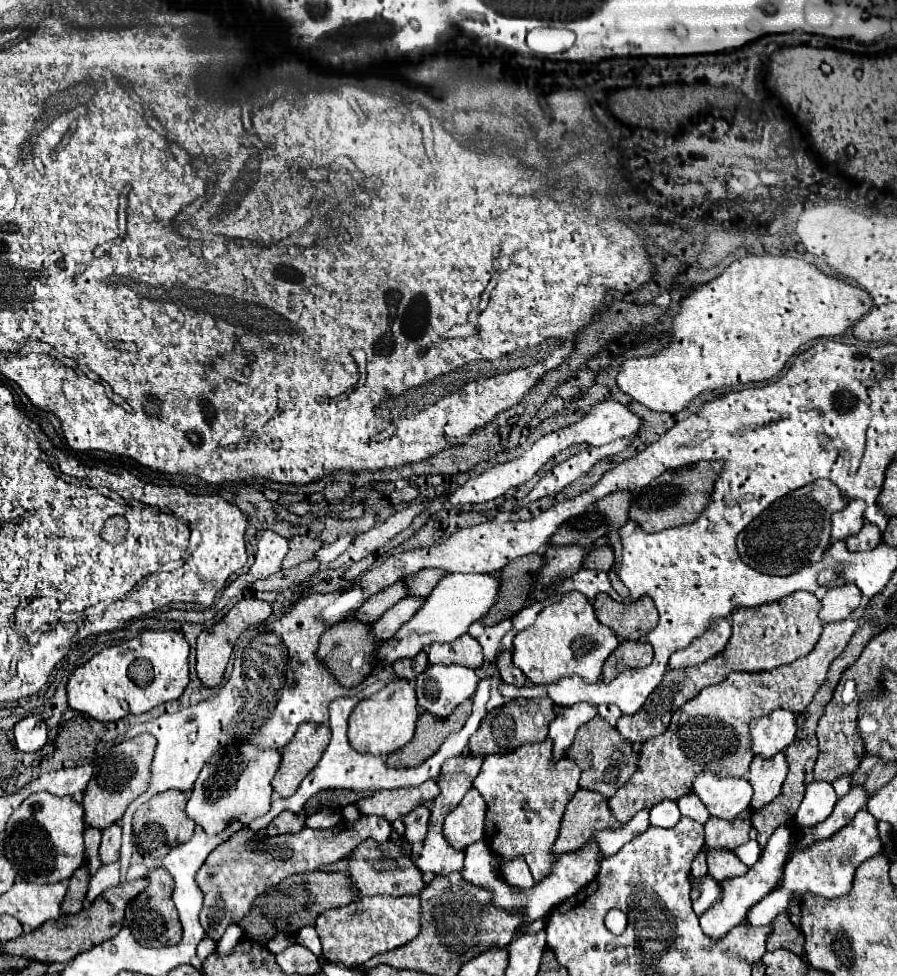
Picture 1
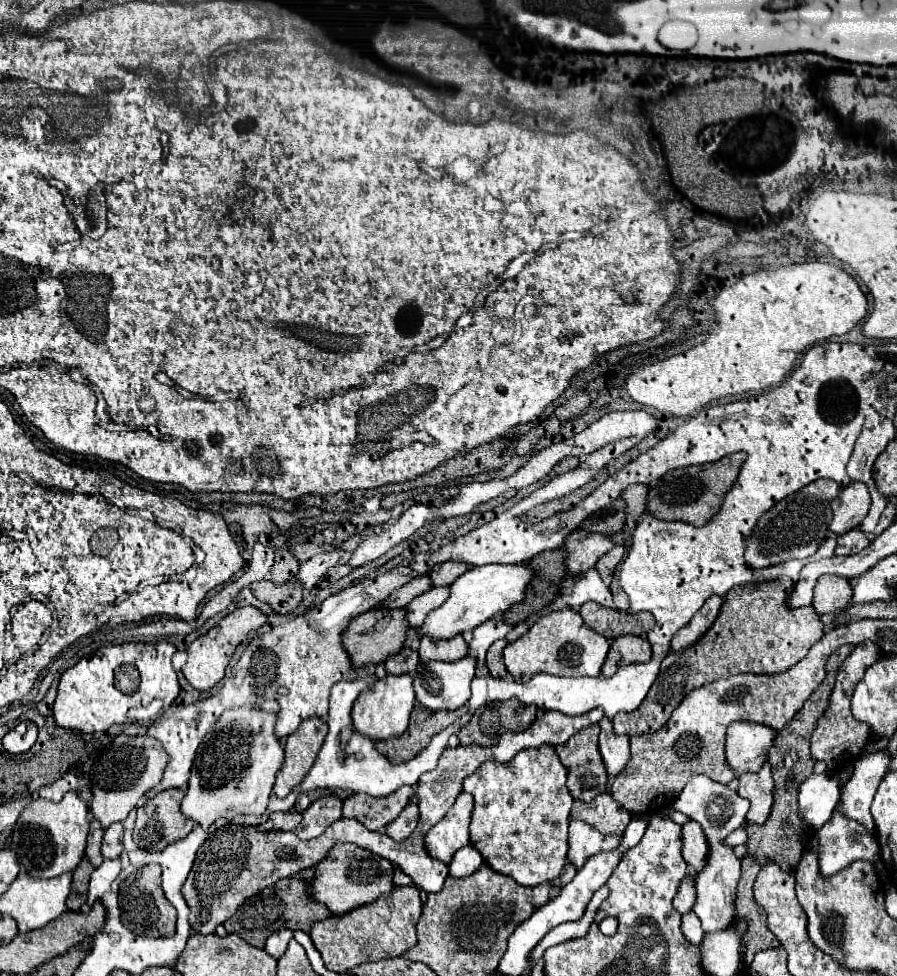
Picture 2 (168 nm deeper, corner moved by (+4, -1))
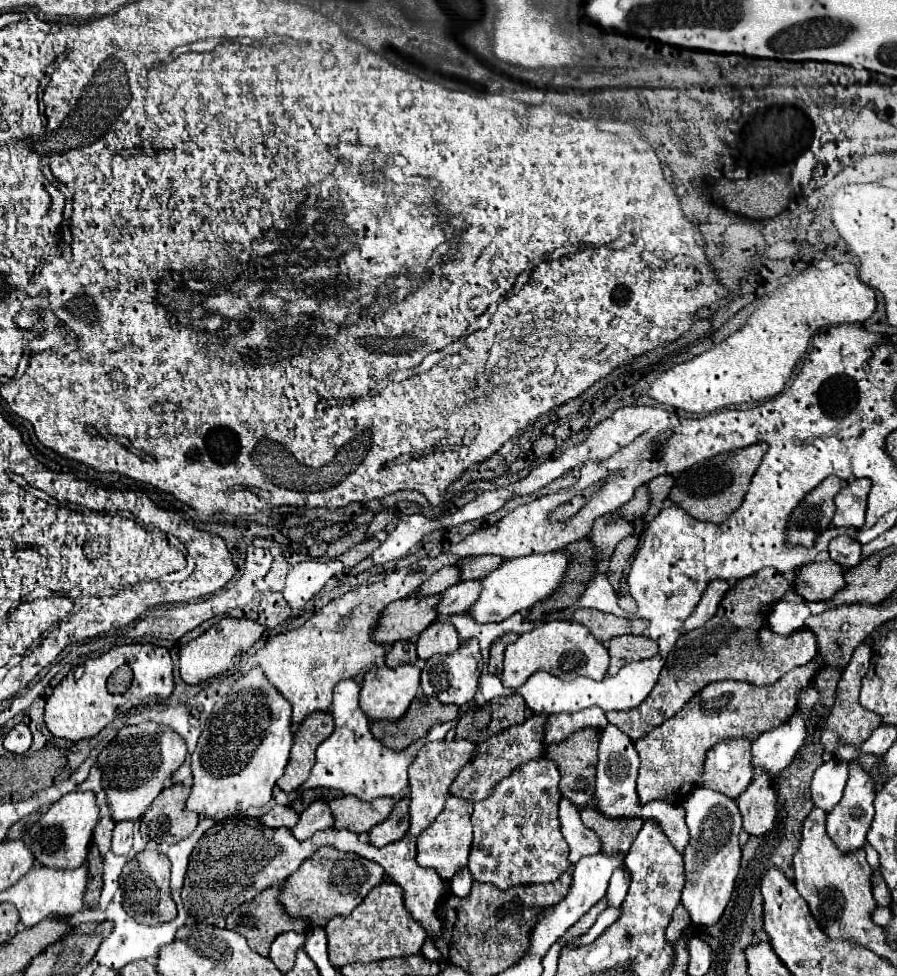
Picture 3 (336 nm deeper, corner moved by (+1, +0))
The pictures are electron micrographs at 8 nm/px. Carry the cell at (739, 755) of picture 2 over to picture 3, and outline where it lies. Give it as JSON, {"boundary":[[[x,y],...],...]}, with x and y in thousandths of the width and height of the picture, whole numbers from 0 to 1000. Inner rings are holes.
{"boundary":[[[810,757],[799,761],[787,773],[781,806],[822,819],[839,796],[835,772],[837,759],[831,757]]]}

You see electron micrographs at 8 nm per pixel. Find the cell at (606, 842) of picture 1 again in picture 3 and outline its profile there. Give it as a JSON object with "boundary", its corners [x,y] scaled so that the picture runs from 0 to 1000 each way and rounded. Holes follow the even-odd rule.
{"boundary":[[[630,817],[623,821],[623,843],[625,843],[625,853],[628,853],[630,862],[634,864],[634,882],[637,884],[643,884],[648,878],[663,876],[670,872],[668,858],[650,845],[643,825],[639,825]]]}

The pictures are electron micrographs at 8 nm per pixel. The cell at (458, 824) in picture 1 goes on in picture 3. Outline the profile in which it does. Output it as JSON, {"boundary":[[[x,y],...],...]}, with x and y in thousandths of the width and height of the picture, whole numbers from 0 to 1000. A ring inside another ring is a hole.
{"boundary":[[[503,815],[496,821],[496,829],[492,831],[492,835],[487,835],[487,839],[465,858],[465,884],[469,888],[485,890],[487,897],[498,905],[505,901],[505,897],[512,890],[521,888],[521,878],[525,872],[525,862],[527,862],[525,833],[527,833],[525,821]]]}

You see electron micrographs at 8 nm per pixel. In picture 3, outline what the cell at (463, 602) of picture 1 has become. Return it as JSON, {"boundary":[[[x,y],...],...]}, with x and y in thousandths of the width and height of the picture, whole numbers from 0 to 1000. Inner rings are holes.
{"boundary":[[[614,565],[605,569],[588,569],[572,575],[563,575],[563,579],[554,581],[550,587],[545,587],[545,591],[536,593],[538,606],[532,618],[523,624],[523,630],[527,630],[527,634],[534,638],[547,638],[547,636],[556,638],[570,632],[572,628],[592,624],[596,618],[614,612],[623,603],[628,589],[632,585],[632,577],[634,577],[632,565]]]}

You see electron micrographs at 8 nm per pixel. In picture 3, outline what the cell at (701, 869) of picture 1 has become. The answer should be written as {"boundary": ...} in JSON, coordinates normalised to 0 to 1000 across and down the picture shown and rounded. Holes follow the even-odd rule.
{"boundary":[[[757,927],[757,929],[753,931],[753,935],[750,935],[750,944],[748,944],[746,950],[744,950],[744,964],[750,966],[750,964],[757,960],[757,956],[759,956],[768,946],[770,946],[770,944],[768,944],[768,935]]]}

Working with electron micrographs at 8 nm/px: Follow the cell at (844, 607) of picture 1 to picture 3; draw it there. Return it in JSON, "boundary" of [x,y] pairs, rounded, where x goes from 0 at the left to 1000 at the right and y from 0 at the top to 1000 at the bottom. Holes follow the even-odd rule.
{"boundary":[[[900,575],[889,583],[884,603],[897,616],[922,616],[942,601],[940,581],[931,575]]]}

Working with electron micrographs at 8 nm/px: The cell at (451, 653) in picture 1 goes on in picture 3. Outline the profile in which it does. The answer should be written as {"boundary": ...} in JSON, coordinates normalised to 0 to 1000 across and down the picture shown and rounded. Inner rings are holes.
{"boundary":[[[501,636],[480,638],[465,655],[467,675],[476,675],[485,669],[505,669],[512,663],[512,653]]]}

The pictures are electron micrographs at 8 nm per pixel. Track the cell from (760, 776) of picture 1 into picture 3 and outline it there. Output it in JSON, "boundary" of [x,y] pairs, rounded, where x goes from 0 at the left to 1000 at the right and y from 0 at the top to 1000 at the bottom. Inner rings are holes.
{"boundary":[[[844,792],[831,813],[822,819],[824,833],[828,835],[828,849],[835,856],[853,856],[864,845],[864,821],[866,815],[860,806],[860,798],[853,792]]]}

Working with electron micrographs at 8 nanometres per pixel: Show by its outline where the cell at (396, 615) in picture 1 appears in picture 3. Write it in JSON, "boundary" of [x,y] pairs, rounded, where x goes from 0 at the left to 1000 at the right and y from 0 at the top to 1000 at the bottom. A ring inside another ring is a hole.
{"boundary":[[[536,593],[527,595],[514,595],[505,601],[501,601],[496,608],[492,608],[492,618],[487,620],[489,630],[509,630],[518,628],[527,616],[532,616],[532,610],[536,610]]]}

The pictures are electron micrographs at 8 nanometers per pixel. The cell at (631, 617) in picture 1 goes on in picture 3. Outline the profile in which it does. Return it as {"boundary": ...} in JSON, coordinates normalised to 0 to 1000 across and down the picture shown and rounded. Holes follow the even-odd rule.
{"boundary":[[[645,624],[639,628],[637,636],[652,640],[661,649],[661,653],[670,659],[677,659],[688,651],[703,651],[703,649],[715,651],[721,644],[721,636],[703,636],[666,624]]]}

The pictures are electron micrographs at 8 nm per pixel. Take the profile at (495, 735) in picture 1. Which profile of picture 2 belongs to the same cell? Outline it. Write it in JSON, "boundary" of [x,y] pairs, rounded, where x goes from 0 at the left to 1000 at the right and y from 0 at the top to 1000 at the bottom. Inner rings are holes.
{"boundary":[[[575,715],[546,719],[537,723],[528,736],[513,748],[515,764],[553,764],[562,750],[582,750],[598,738],[598,723],[584,723]]]}

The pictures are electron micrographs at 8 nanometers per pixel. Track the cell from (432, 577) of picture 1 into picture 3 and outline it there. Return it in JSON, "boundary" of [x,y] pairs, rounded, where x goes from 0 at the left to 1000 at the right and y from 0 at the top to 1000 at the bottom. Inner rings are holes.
{"boundary":[[[536,569],[536,571],[518,571],[509,579],[514,581],[514,593],[536,593],[554,583],[563,573],[554,569]]]}

